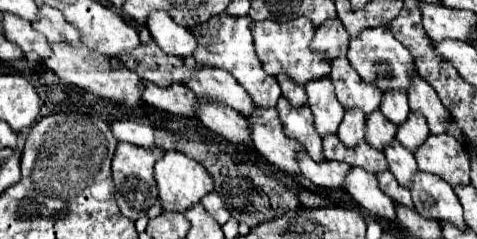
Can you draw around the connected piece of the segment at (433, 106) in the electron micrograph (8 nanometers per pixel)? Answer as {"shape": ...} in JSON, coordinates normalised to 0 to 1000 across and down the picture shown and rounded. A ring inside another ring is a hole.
{"shape":[[[874,301],[866,326],[866,351],[862,351],[862,385],[857,385],[857,452],[866,469],[891,485],[904,561],[933,561],[937,552],[937,527],[945,510],[945,477],[937,469],[937,452],[929,444],[929,427],[912,393],[912,377],[887,326],[878,326]]]}

